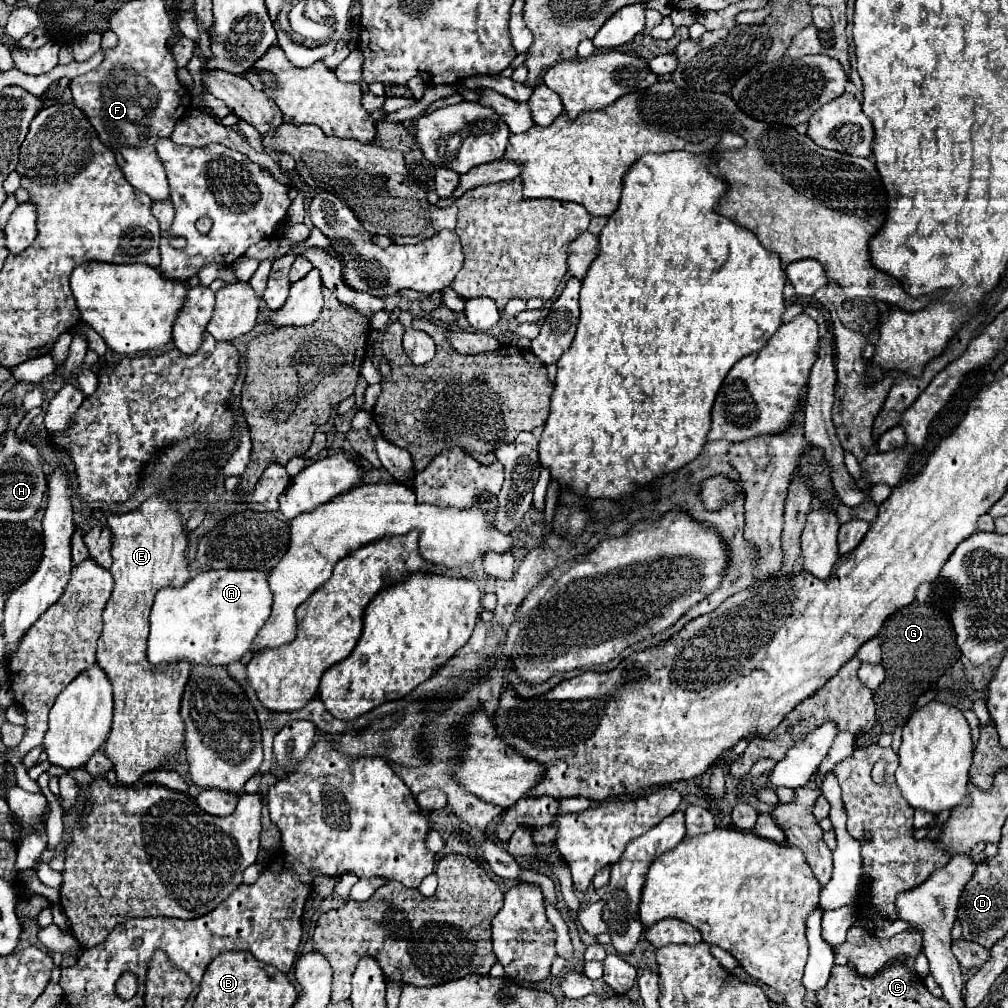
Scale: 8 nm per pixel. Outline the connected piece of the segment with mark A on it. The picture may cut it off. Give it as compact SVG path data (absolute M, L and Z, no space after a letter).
M203 571L181 587L165 587L151 609L149 663L153 667L187 661L191 665L229 665L241 661L271 615L273 595L261 571Z

